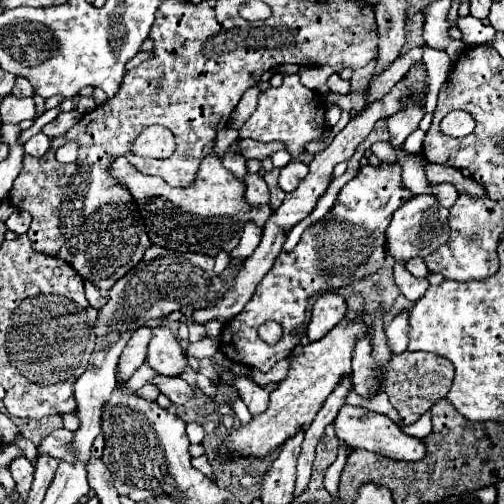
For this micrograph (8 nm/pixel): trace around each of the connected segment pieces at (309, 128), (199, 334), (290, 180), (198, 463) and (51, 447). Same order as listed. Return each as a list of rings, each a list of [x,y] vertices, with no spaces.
[[[284,75],[284,83],[278,89],[270,87],[264,93],[260,93],[256,111],[240,127],[240,139],[254,139],[262,143],[280,139],[288,145],[292,159],[296,159],[304,151],[304,145],[318,139],[324,129],[326,129],[326,119],[324,119],[322,97],[312,89],[304,87],[300,83],[300,75]]]
[[[187,319],[185,322],[189,329],[189,337],[188,340],[190,343],[195,343],[196,341],[200,341],[206,335],[205,329],[202,325],[198,325],[192,322],[191,319]]]
[[[290,161],[286,167],[280,171],[280,187],[290,193],[298,187],[298,183],[304,179],[306,167],[302,167],[302,161]]]
[[[202,455],[197,458],[193,458],[192,465],[196,469],[198,469],[202,473],[204,473],[204,475],[206,475],[207,477],[210,477],[210,479],[212,479],[212,481],[214,481],[214,482],[216,481],[216,479],[214,479],[214,476],[212,473],[212,467],[210,465],[210,462],[208,461],[208,459],[206,458],[205,455]]]
[[[58,429],[52,431],[48,437],[42,439],[42,445],[38,447],[40,453],[50,453],[56,459],[66,459],[66,461],[74,461],[72,457],[72,439],[74,433],[68,429]]]

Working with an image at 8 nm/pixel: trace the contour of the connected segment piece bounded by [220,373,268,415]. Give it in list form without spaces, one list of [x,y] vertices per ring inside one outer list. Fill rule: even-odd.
[[[222,373],[222,381],[234,383],[240,399],[246,403],[248,411],[252,415],[260,415],[264,413],[264,409],[268,407],[268,391],[260,385],[256,385],[252,379],[244,377],[244,375],[238,375],[238,377],[228,376],[228,373]]]

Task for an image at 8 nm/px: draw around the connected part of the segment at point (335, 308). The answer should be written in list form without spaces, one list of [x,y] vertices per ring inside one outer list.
[[[336,291],[316,297],[312,307],[312,319],[308,325],[308,341],[318,341],[344,317],[346,317],[346,301]]]

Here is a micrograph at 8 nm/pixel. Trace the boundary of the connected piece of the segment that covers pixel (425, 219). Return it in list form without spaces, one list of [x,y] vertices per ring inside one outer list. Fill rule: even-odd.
[[[414,195],[412,201],[406,201],[392,217],[392,223],[386,231],[388,251],[394,257],[394,261],[408,263],[410,259],[424,259],[426,255],[434,253],[440,245],[448,243],[450,237],[450,225],[448,219],[434,219],[434,213],[440,211],[438,201],[432,195]]]

